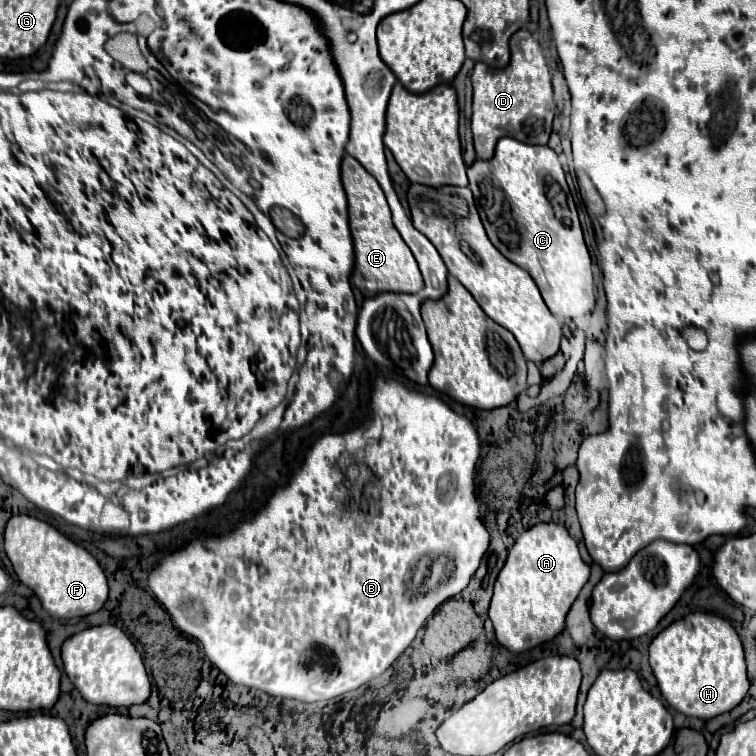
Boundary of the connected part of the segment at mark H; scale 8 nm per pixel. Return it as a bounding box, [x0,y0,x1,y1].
[649,613,749,721]

